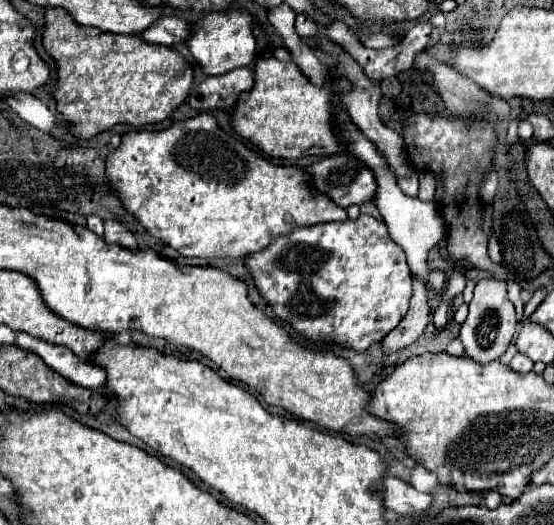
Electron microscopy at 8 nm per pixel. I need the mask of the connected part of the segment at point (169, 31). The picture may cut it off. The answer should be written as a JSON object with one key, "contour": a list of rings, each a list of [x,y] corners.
{"contour":[[[161,16],[151,28],[145,28],[141,32],[141,40],[147,40],[149,44],[161,44],[161,46],[175,46],[183,42],[189,36],[189,24],[175,16]]]}

